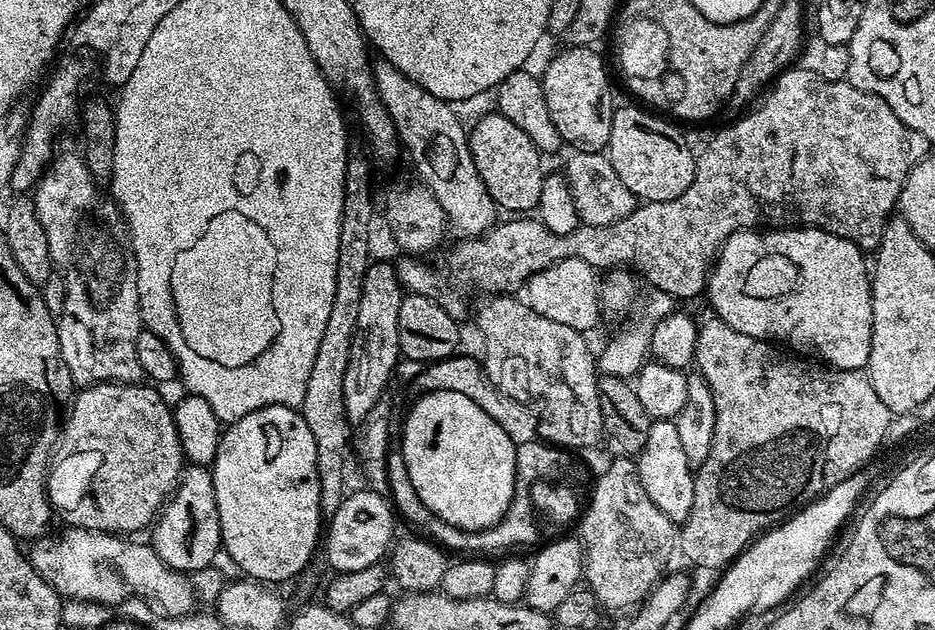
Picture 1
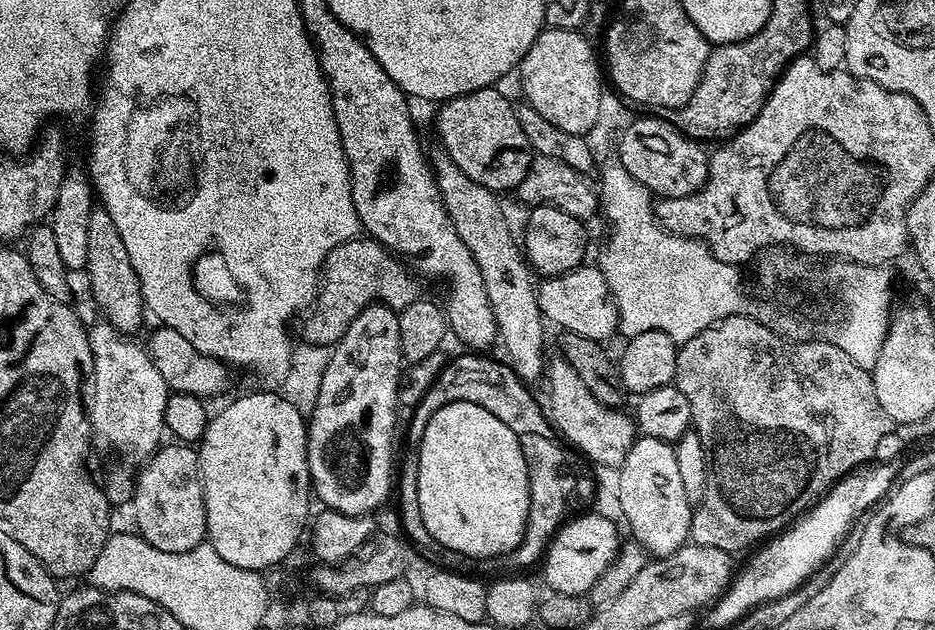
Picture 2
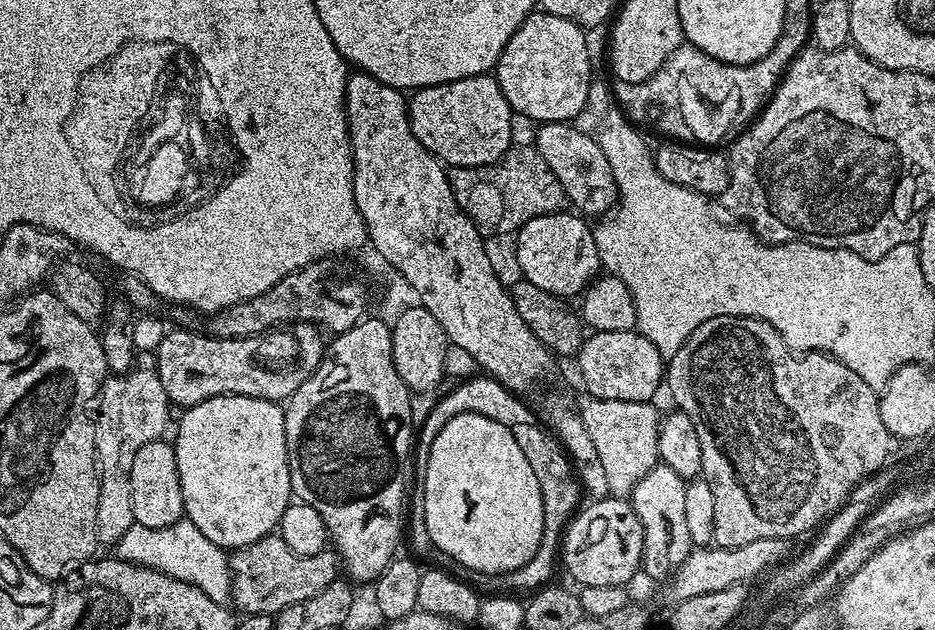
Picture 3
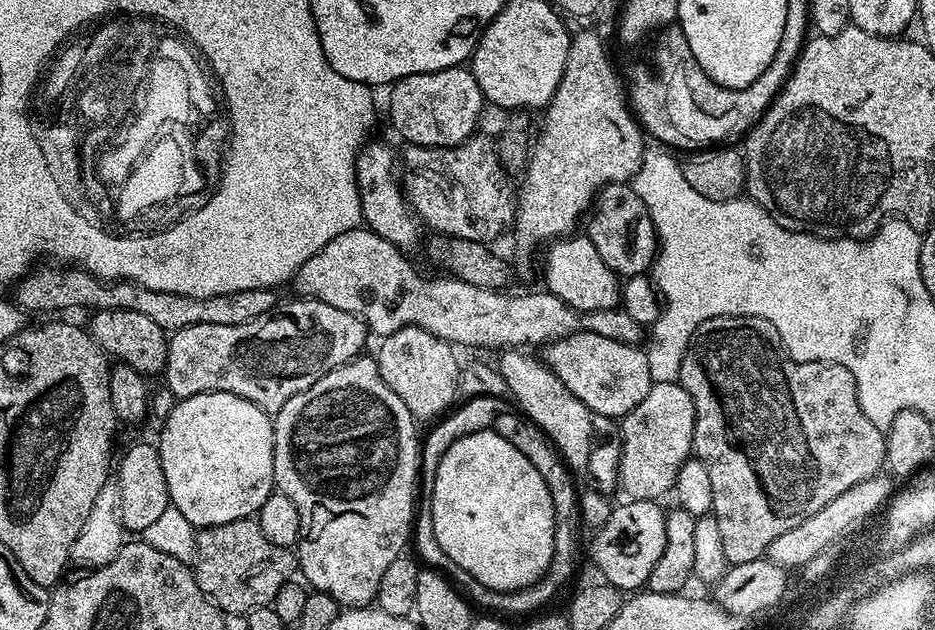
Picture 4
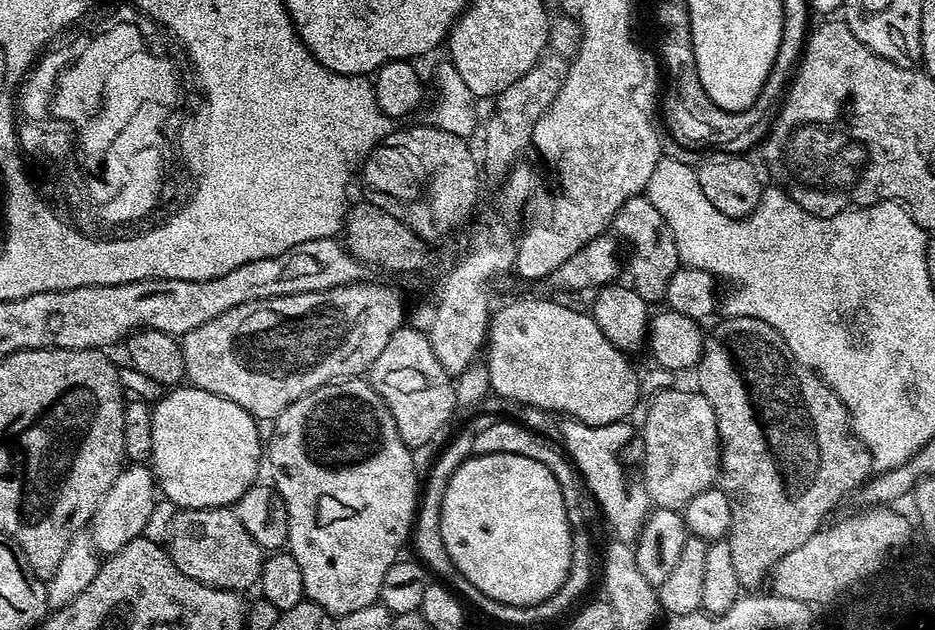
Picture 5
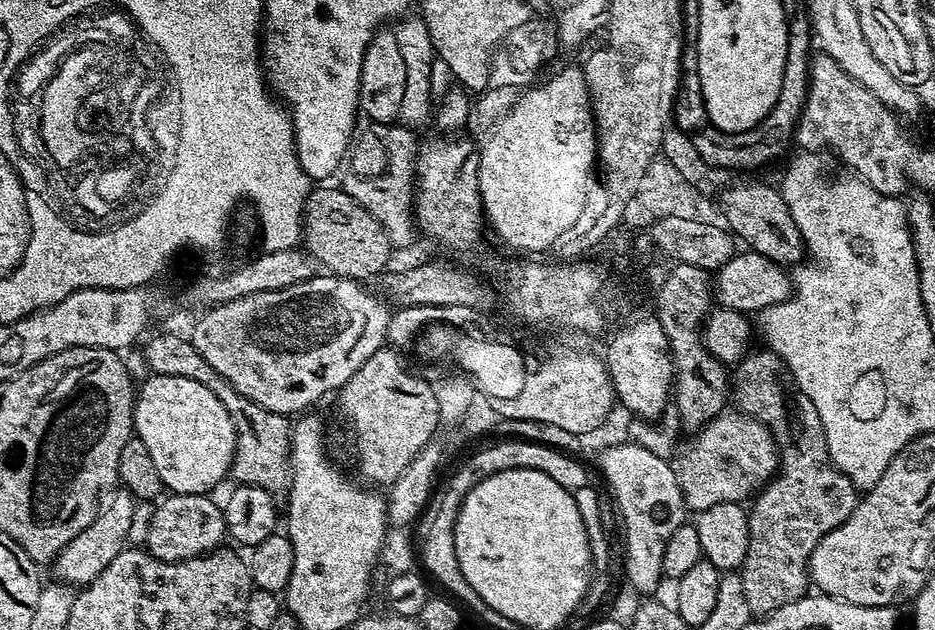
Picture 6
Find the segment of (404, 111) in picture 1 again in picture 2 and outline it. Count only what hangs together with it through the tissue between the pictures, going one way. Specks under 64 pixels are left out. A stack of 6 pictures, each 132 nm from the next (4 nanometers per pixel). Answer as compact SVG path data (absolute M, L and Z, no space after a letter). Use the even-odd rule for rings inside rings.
M437 150L436 153L433 151L430 163L438 182L438 190L442 194L442 202L458 230L458 238L466 242L466 250L474 254L474 262L478 262L478 270L482 270L486 298L490 298L490 306L494 310L498 340L501 345L504 343L506 363L518 374L520 380L533 382L539 376L541 379L546 372L546 321L538 306L538 280L517 237L516 240L512 237L512 228L500 205L501 197L486 186L471 181L443 150Z

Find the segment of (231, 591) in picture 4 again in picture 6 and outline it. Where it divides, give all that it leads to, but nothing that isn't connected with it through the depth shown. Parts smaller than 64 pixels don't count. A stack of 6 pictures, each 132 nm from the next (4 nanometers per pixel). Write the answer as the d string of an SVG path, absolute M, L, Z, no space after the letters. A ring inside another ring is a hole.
M208 494L165 495L152 509L150 526L142 541L143 547L148 547L145 549L155 560L166 562L189 560L195 556L203 556L209 550L219 549L223 545L220 543L226 540L224 514L221 505L215 504L212 498Z

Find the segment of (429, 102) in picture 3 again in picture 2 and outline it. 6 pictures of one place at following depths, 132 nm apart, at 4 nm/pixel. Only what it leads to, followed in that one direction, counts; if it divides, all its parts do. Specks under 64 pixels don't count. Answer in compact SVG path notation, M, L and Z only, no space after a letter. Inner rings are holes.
M499 87L483 88L456 99L445 101L436 116L439 144L456 166L471 181L491 192L505 194L519 189L532 165L534 153L528 147L522 122L518 122L517 105L500 93Z

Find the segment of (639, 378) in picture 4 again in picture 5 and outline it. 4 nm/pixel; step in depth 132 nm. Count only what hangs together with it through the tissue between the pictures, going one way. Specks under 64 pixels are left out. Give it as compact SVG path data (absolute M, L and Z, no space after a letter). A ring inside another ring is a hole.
M516 300L513 304L502 305L497 312L495 309L491 313L488 326L486 356L487 352L488 358L484 361L484 367L488 371L489 389L504 402L513 400L516 406L538 407L542 411L559 414L561 417L577 420L590 426L606 426L607 424L618 424L627 421L629 419L628 415L635 410L636 403L640 400L640 380L636 377L635 370L628 365L629 357L612 345L610 338L606 338L606 334L602 334L598 322L587 311L579 312L576 308L567 308L566 305L559 304L556 300Z

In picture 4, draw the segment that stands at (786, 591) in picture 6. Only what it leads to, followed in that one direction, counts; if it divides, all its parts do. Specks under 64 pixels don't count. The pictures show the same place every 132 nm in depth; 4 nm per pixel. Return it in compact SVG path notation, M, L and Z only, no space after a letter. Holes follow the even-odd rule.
M719 316L702 322L702 326L698 326L698 330L692 335L686 354L680 360L678 383L694 402L694 456L706 466L706 474L710 474L710 490L714 490L711 515L718 522L729 565L761 559L767 553L770 542L786 534L786 530L794 530L798 522L806 522L810 514L818 514L818 510L822 510L826 502L834 502L834 498L838 498L852 486L858 486L858 482L866 482L866 478L877 475L885 467L886 436L881 428L870 422L870 418L866 418L866 414L862 414L854 374L850 374L850 370L846 370L846 366L841 364L827 364L821 360L791 360L782 346L778 330L774 330L774 326L770 326L770 322L760 316Z

